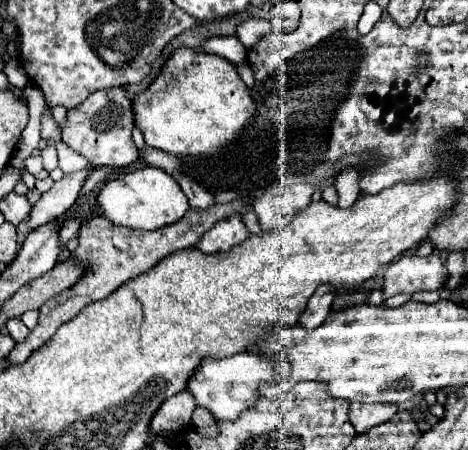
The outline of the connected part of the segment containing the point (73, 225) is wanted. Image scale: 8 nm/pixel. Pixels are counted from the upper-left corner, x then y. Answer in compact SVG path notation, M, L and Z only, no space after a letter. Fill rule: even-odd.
M71 219L66 221L60 230L60 241L62 248L66 246L66 243L77 236L79 232L81 221L79 219Z

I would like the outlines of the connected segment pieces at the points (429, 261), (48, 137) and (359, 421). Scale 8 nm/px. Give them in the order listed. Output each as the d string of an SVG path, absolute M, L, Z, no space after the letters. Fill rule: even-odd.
M432 253L428 257L402 257L400 261L388 265L382 281L384 299L394 295L412 295L416 291L436 291L446 281L446 269L440 263L440 255Z
M48 111L42 113L42 139L48 141L48 145L58 145L60 143L58 125L56 125L54 117Z
M350 403L350 423L354 425L356 433L364 433L380 423L386 423L398 411L396 405L364 405L364 403Z

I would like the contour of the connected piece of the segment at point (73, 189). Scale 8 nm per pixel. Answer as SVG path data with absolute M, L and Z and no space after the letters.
M82 169L78 173L64 175L60 181L52 185L50 191L42 193L42 197L32 205L32 211L28 215L30 229L36 229L38 225L44 225L46 221L60 217L66 209L70 209L82 189L88 171L90 169Z

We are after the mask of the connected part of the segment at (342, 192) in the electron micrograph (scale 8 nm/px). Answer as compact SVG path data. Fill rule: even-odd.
M356 167L344 168L334 178L334 186L337 190L338 206L348 208L359 197L359 172Z

